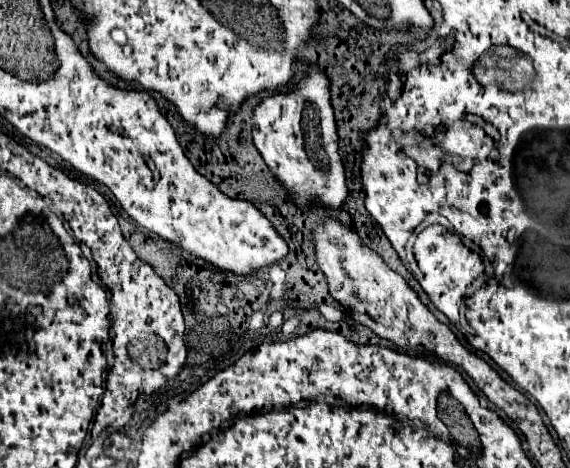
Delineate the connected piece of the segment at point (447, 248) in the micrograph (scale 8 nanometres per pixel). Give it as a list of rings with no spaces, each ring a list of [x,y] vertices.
[[[432,224],[418,234],[413,254],[418,267],[424,273],[424,281],[419,282],[423,291],[430,296],[432,304],[442,314],[446,314],[448,320],[460,330],[460,304],[464,300],[466,288],[484,272],[482,256],[464,246],[458,234],[446,230],[440,224]]]

